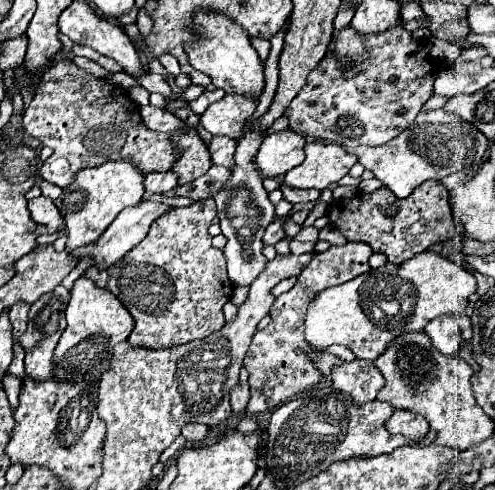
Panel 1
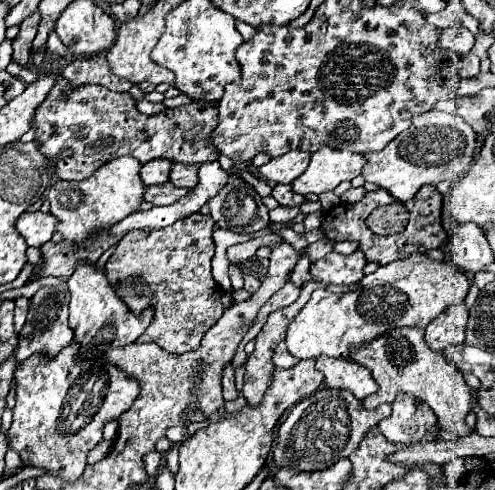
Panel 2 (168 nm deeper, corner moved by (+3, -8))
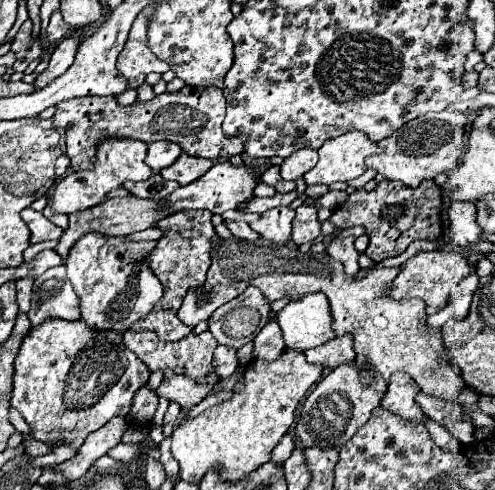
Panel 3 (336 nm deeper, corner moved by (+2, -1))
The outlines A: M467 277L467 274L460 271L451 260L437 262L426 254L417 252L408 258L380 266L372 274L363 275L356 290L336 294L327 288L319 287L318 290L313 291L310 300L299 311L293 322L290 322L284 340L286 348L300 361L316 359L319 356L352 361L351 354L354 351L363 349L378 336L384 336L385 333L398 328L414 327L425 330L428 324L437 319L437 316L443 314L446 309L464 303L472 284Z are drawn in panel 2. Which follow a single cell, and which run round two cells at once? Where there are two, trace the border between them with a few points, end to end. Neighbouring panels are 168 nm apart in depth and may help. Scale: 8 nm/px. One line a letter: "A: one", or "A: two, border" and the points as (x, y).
A: one

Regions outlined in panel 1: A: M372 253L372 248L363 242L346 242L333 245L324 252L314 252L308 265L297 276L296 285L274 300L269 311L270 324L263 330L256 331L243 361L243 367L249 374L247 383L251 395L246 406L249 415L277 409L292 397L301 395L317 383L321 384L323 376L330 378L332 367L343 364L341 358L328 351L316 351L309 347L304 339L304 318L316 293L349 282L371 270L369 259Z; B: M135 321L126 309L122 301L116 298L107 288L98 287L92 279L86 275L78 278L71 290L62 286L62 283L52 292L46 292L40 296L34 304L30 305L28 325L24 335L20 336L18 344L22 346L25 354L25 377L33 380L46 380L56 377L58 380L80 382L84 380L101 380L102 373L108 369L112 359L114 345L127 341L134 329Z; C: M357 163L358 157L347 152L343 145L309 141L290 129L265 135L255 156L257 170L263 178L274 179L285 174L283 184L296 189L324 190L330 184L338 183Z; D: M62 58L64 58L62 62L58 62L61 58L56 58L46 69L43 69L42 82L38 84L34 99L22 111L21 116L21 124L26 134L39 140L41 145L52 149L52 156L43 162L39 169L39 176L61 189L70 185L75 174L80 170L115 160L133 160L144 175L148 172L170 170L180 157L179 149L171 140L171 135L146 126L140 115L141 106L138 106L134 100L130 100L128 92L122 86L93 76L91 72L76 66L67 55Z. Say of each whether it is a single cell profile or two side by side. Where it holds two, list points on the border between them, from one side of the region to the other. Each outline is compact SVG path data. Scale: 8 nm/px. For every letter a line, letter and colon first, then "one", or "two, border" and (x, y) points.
A: two, border (317, 351), (311, 359), (313, 365), (323, 375)
B: two, border (70, 290), (64, 313), (66, 320), (65, 328), (53, 351), (53, 376)
C: two, border (308, 140), (303, 147), (303, 160), (285, 174)
D: one

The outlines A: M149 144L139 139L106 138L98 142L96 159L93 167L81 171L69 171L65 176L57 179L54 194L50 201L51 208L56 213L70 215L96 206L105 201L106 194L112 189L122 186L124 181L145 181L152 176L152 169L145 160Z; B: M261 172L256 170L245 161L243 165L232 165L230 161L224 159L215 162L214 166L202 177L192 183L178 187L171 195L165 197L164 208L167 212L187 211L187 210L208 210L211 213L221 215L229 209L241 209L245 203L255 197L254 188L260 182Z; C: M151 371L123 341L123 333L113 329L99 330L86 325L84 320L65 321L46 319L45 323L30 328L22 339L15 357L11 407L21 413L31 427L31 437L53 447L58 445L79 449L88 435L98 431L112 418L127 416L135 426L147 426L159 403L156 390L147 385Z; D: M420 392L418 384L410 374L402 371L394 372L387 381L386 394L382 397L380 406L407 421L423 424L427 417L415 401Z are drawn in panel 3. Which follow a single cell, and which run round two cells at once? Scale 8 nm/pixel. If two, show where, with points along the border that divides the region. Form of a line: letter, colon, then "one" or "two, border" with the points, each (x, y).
A: one
B: one
C: two, border (146, 384), (134, 394), (127, 415)
D: one

